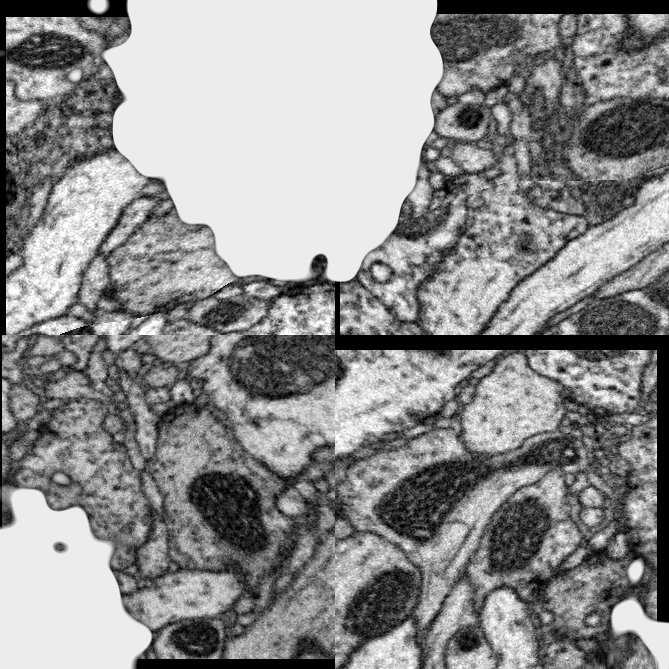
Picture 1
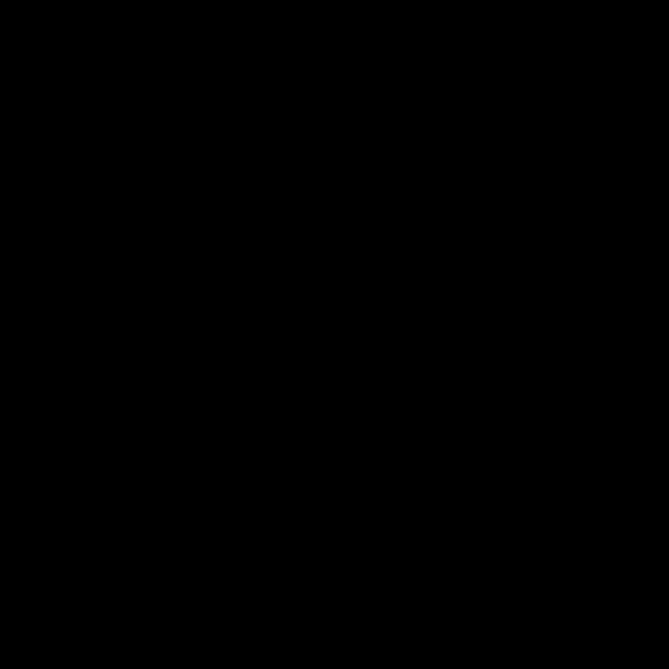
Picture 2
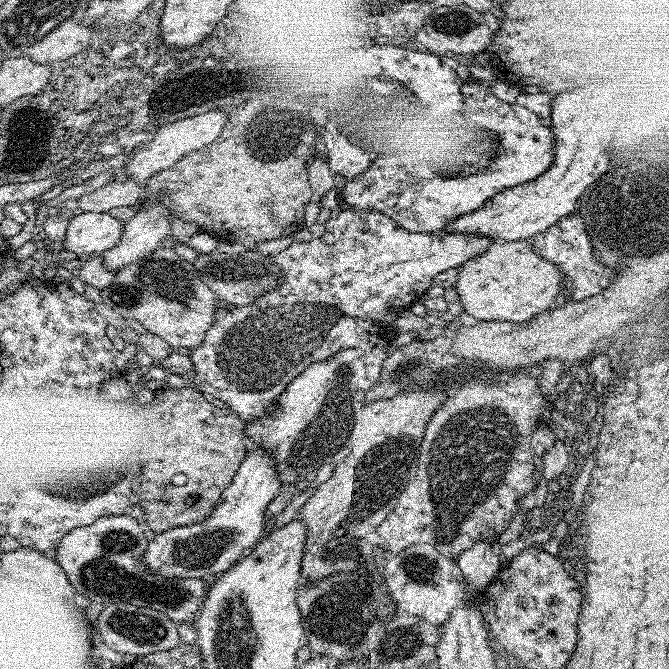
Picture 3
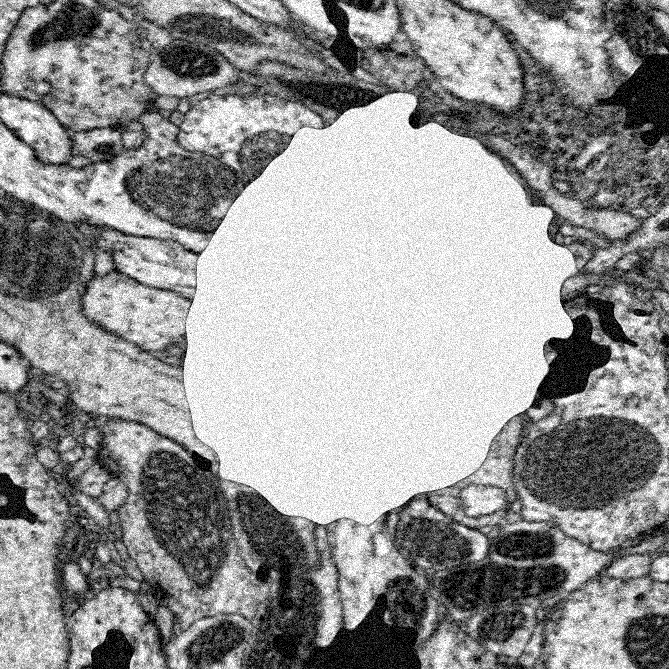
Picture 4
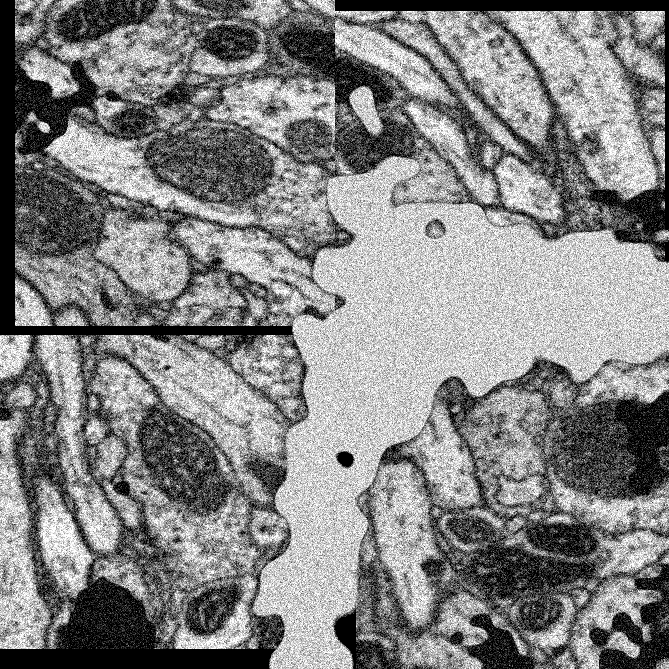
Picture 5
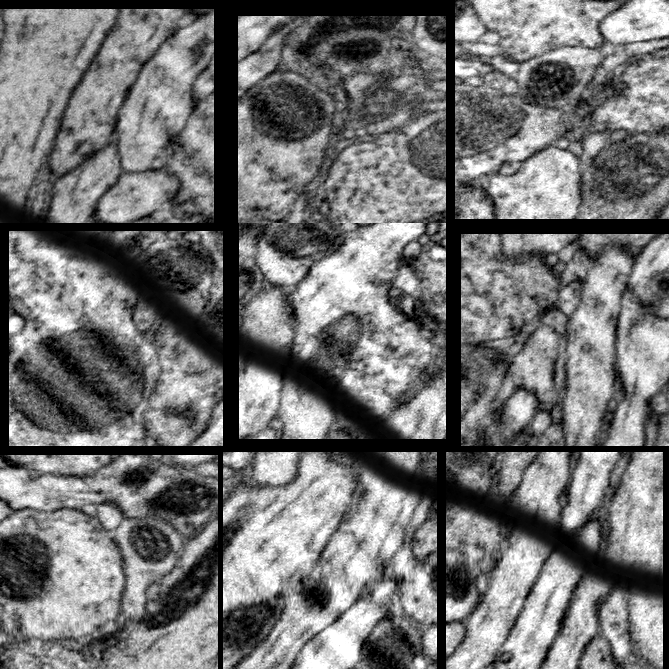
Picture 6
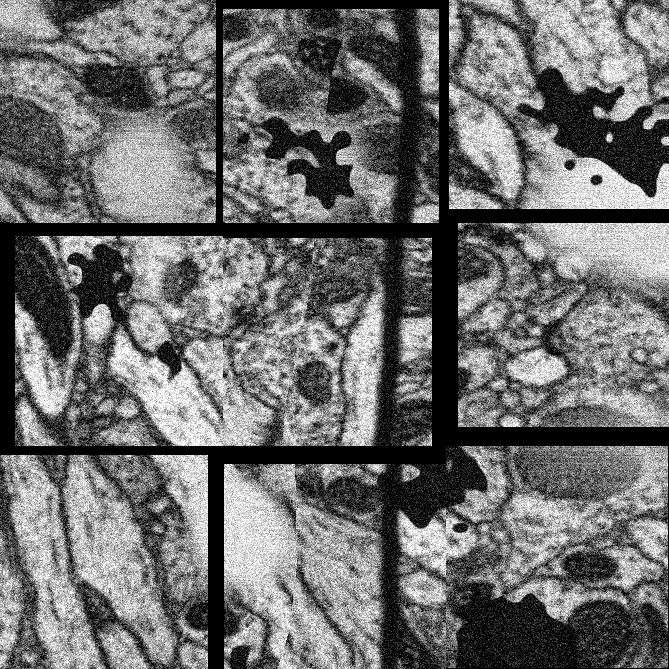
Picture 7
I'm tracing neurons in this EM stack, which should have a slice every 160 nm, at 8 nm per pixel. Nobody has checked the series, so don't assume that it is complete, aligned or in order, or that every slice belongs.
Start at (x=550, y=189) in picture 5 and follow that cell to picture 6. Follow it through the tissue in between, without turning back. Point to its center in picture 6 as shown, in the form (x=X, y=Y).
(x=74, y=197)

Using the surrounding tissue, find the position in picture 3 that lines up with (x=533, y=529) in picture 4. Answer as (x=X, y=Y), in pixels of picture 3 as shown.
(x=118, y=529)

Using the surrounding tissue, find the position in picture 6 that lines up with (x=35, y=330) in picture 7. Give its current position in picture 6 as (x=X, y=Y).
(x=655, y=349)

